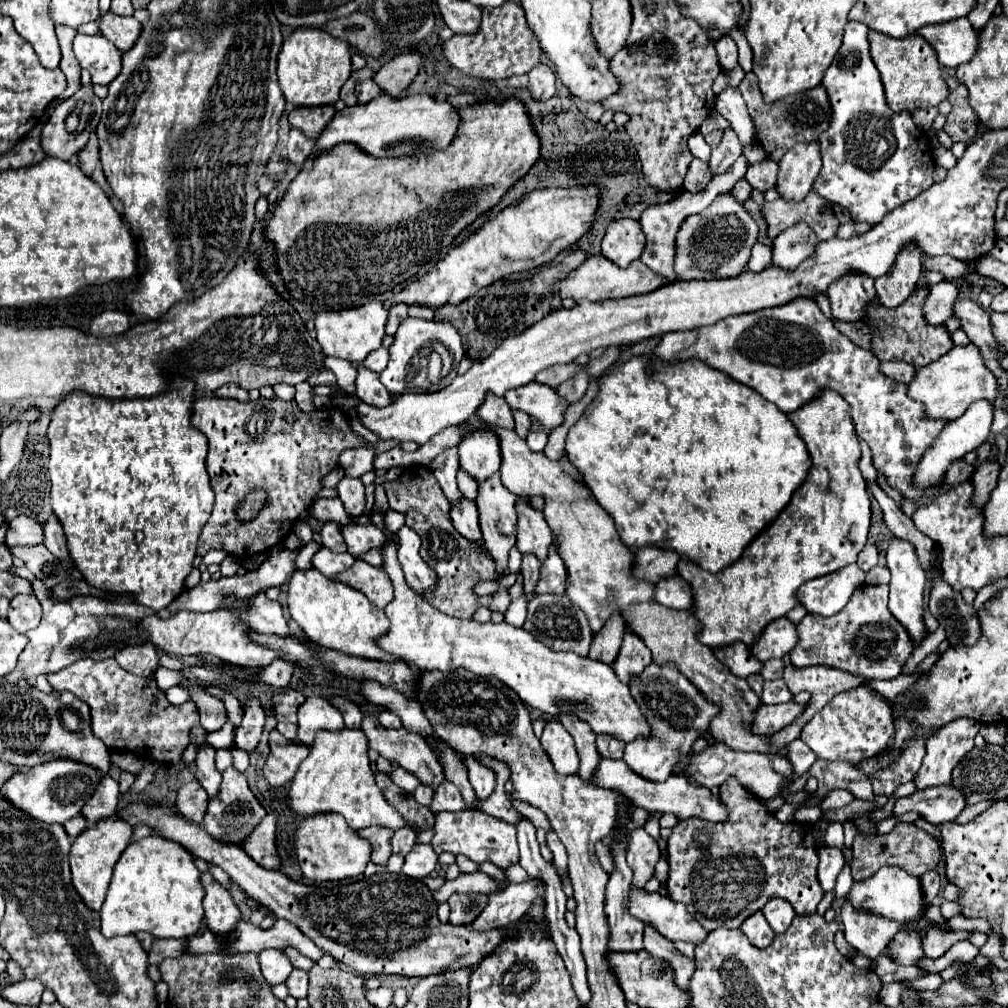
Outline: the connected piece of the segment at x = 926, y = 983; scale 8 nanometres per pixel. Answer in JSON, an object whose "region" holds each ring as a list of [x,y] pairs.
{"region":[[[933,972],[933,974],[929,974],[929,976],[925,976],[925,978],[921,978],[921,980],[907,980],[907,986],[913,986],[913,988],[917,988],[917,990],[939,990],[943,984],[945,984],[945,980],[941,978],[941,974],[939,972]]]}

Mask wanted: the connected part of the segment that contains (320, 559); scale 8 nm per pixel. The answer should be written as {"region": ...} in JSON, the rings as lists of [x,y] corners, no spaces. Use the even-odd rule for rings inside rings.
{"region":[[[321,548],[321,550],[313,556],[313,566],[315,566],[321,574],[325,574],[325,576],[329,576],[329,578],[335,578],[337,574],[345,572],[347,568],[353,566],[353,562],[355,562],[355,556],[351,556],[349,552],[345,552],[345,554],[335,554],[335,552],[329,552],[327,548]]]}

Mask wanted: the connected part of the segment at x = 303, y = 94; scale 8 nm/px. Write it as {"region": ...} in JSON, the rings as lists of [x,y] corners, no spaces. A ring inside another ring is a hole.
{"region":[[[295,28],[285,36],[279,52],[277,76],[285,100],[293,106],[319,106],[339,100],[339,90],[351,76],[351,46],[321,28]]]}

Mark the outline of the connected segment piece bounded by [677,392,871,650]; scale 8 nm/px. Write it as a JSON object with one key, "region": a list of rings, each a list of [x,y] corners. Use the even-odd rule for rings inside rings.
{"region":[[[825,392],[809,408],[791,412],[789,420],[803,438],[813,466],[787,508],[745,548],[735,564],[721,572],[711,574],[685,558],[677,564],[677,574],[693,590],[691,612],[701,622],[697,640],[713,650],[733,642],[753,646],[769,622],[799,606],[797,592],[801,584],[853,564],[867,544],[871,500],[859,472],[861,446],[849,416],[849,404],[837,392]]]}

